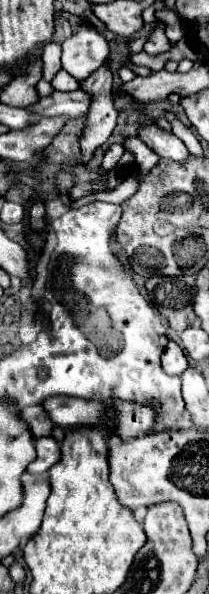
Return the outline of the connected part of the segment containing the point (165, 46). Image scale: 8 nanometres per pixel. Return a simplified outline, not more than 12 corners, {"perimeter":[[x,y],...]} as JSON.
{"perimeter":[[158,20],[144,52],[162,54],[174,48],[166,38],[164,24]]}

